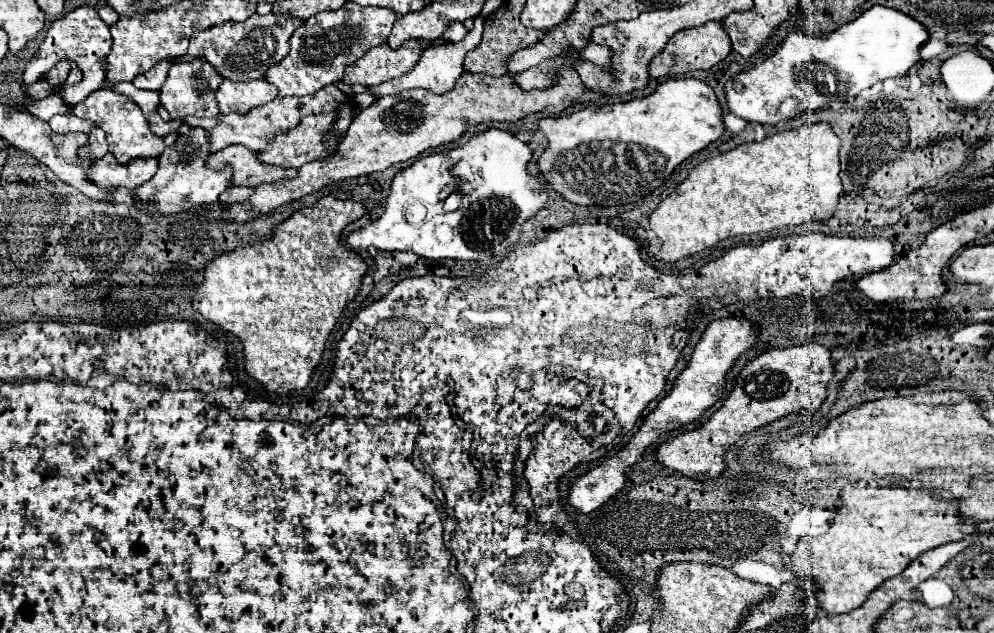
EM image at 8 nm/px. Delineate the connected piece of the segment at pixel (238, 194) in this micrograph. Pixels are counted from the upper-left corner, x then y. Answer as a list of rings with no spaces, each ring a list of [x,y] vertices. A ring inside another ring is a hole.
[[[230,186],[228,190],[224,190],[224,192],[220,194],[220,206],[222,206],[222,208],[230,208],[230,206],[236,204],[236,202],[248,200],[252,194],[254,194],[252,188],[232,188],[232,186]]]

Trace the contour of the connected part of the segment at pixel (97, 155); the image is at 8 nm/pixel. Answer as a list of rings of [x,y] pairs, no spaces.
[[[95,127],[89,134],[89,143],[85,151],[78,151],[81,159],[100,159],[108,152],[108,142],[104,131]]]

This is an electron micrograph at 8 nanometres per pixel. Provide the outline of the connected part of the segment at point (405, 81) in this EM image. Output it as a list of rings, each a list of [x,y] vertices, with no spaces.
[[[478,15],[474,20],[474,29],[469,31],[465,38],[458,42],[458,44],[450,44],[450,42],[448,42],[448,44],[442,44],[442,46],[438,46],[438,48],[426,48],[426,50],[422,52],[422,56],[420,56],[420,60],[418,60],[418,64],[414,66],[412,72],[408,72],[406,76],[400,76],[400,78],[388,80],[386,84],[380,84],[380,86],[374,86],[374,88],[368,88],[368,90],[374,92],[374,94],[378,94],[378,96],[398,94],[398,92],[412,90],[412,88],[426,88],[426,90],[432,90],[432,92],[438,92],[438,94],[448,92],[448,90],[456,84],[458,76],[464,72],[462,64],[464,64],[464,56],[466,56],[466,52],[476,48],[481,41],[484,30],[483,20],[485,20],[485,18]]]

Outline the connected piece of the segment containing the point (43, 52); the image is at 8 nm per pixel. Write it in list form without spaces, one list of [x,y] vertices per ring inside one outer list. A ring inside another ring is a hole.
[[[88,4],[78,6],[76,10],[72,10],[72,12],[68,12],[62,18],[52,22],[44,42],[40,44],[40,50],[34,54],[34,58],[30,60],[30,64],[24,70],[24,80],[26,80],[26,84],[34,84],[34,80],[40,80],[44,76],[44,72],[48,72],[50,66],[58,64],[60,60],[76,62],[78,68],[82,70],[84,78],[82,78],[80,84],[72,86],[70,90],[62,90],[62,94],[72,104],[78,104],[90,92],[102,88],[102,82],[104,82],[104,76],[106,76],[106,70],[104,70],[102,62],[110,54],[110,46],[112,46],[110,26],[100,18],[100,14],[92,6],[88,6]]]

